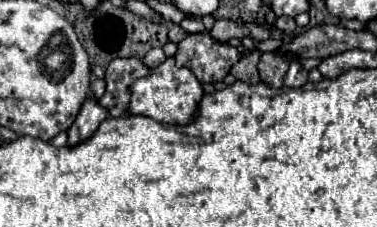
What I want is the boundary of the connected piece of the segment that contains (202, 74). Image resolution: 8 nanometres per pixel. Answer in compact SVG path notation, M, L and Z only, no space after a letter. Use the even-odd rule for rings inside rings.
M207 30L199 34L187 34L177 48L177 66L187 66L199 82L207 84L221 82L229 74L231 66L241 60L241 52L235 46L217 44Z

